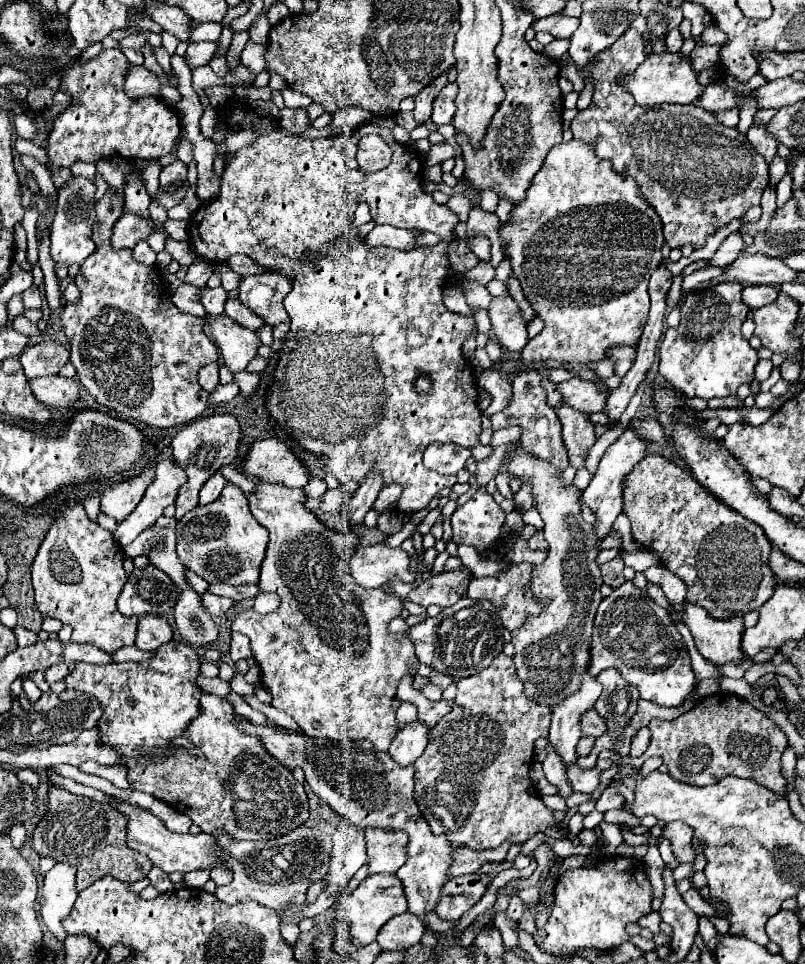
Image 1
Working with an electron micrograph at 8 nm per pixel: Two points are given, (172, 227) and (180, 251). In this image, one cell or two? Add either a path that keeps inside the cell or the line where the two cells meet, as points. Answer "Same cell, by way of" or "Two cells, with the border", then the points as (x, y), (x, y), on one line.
Two cells, with the border (167, 234), (170, 234), (172, 236), (172, 239), (175, 239), (176, 241), (190, 241)

